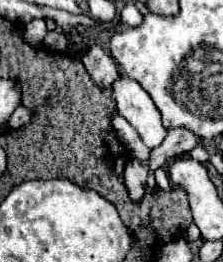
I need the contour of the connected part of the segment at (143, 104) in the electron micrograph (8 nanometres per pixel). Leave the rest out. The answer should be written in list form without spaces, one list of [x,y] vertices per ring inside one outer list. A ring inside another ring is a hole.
[[[120,73],[120,77],[112,83],[112,97],[116,101],[118,113],[138,131],[144,145],[154,149],[164,141],[166,129],[162,127],[160,113],[152,97],[138,81],[126,73]]]

